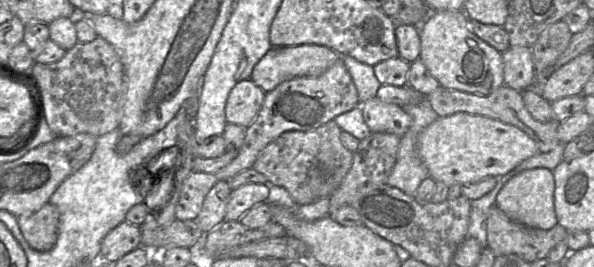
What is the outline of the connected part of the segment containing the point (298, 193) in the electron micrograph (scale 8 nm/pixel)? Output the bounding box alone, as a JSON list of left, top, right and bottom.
[252,120,353,205]

